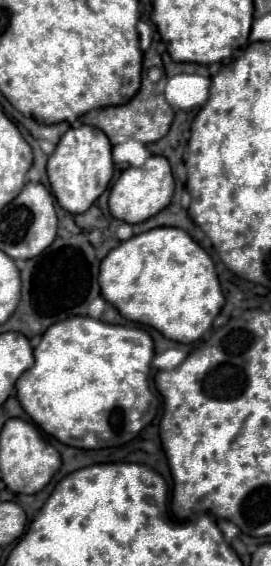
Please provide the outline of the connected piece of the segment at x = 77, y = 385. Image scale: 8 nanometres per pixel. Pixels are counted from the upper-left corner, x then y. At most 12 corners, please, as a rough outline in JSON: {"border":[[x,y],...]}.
{"border":[[90,316],[52,324],[16,382],[46,434],[122,446],[154,418],[154,344]]}

